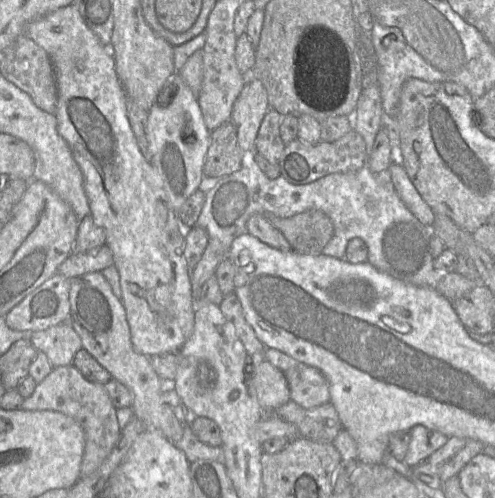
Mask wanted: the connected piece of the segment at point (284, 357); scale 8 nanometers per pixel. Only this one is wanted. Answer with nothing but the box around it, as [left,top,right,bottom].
[264,348,330,409]

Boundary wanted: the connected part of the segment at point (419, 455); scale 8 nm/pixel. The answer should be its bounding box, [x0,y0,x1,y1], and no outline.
[402,425,449,468]

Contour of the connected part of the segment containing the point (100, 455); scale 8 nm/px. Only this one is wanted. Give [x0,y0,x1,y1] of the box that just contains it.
[22,365,121,478]

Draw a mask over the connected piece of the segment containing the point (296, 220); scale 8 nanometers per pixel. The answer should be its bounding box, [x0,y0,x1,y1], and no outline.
[269,209,334,254]

